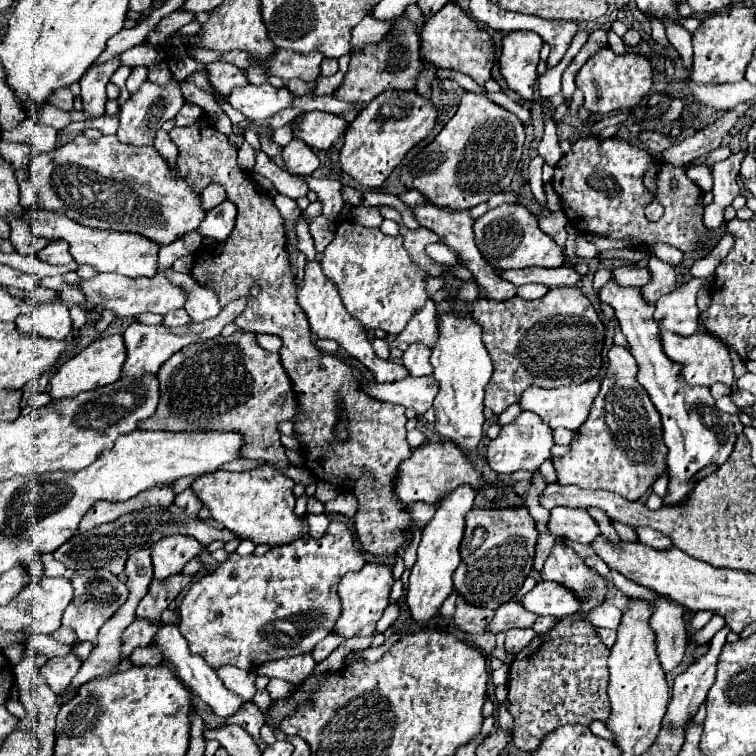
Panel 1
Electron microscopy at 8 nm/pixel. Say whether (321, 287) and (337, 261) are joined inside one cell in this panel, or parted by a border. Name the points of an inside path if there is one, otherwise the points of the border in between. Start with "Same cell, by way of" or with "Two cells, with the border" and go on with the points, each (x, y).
Two cells, with the border (320, 262), (323, 273), (339, 288), (343, 305), (349, 312), (349, 315), (367, 330)

